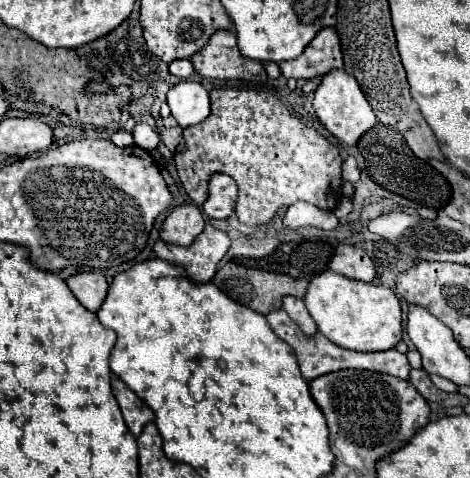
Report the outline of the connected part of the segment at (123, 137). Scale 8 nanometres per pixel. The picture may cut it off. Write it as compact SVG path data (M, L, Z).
M124 130L114 132L110 140L112 140L116 146L120 146L120 148L124 148L124 146L132 146L132 144L134 144L134 136L132 136L130 132L124 132Z

